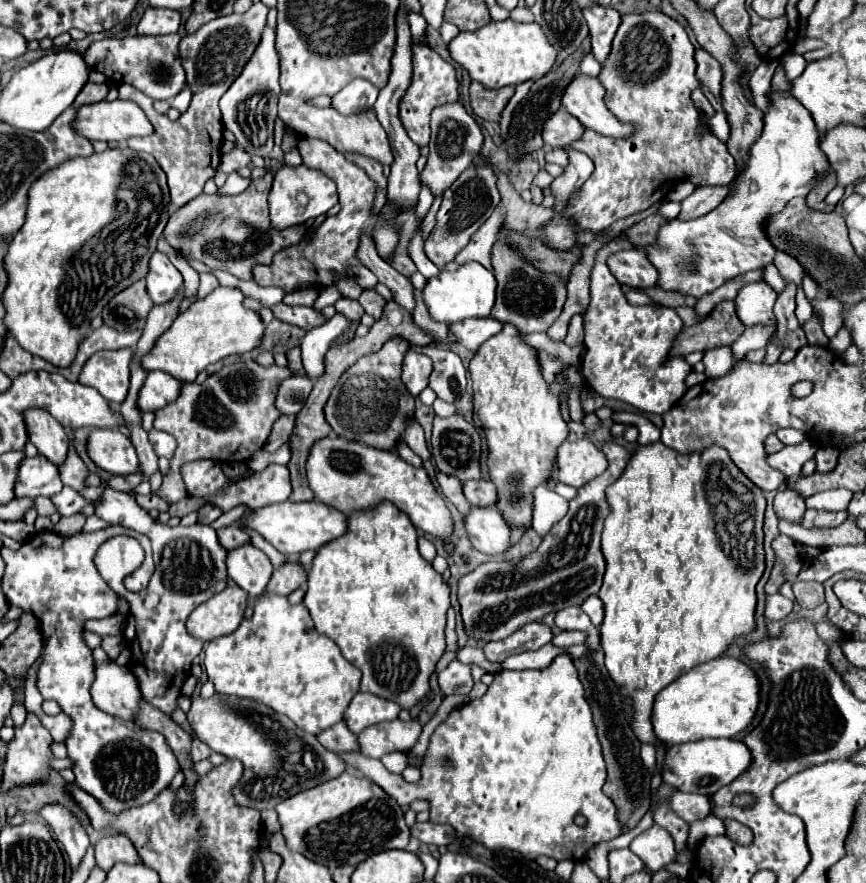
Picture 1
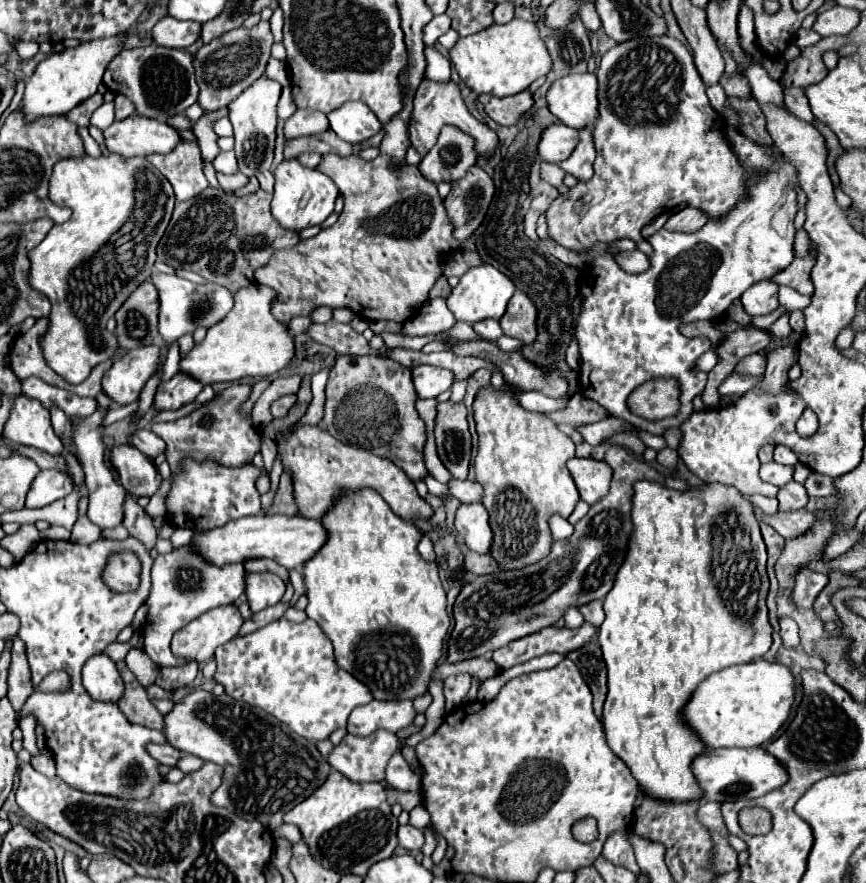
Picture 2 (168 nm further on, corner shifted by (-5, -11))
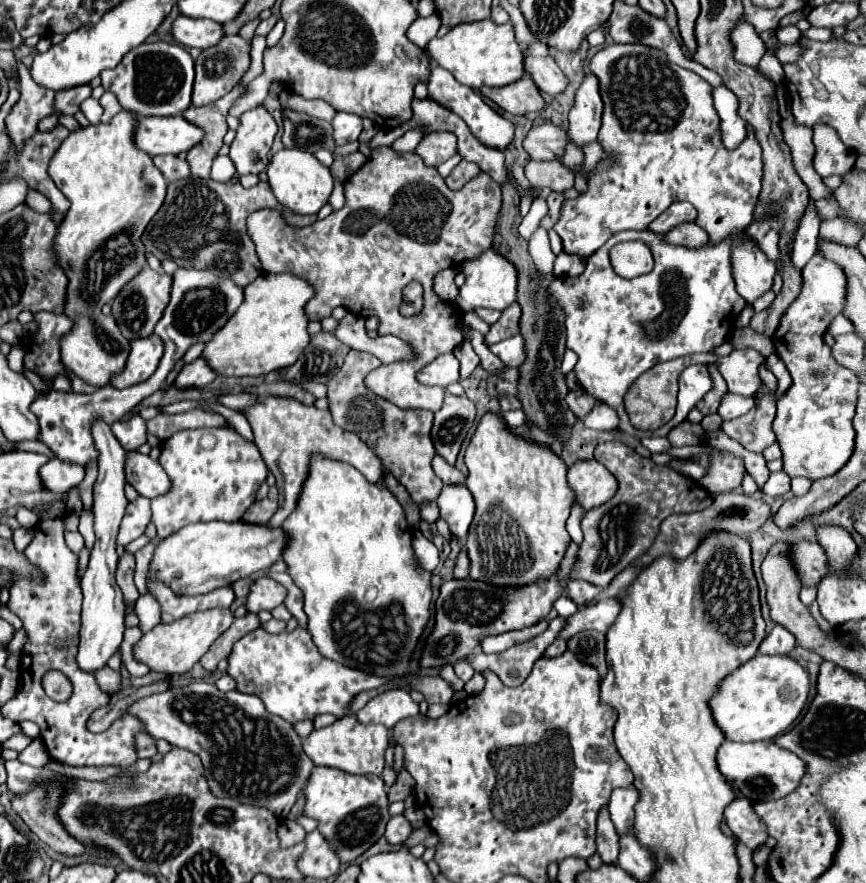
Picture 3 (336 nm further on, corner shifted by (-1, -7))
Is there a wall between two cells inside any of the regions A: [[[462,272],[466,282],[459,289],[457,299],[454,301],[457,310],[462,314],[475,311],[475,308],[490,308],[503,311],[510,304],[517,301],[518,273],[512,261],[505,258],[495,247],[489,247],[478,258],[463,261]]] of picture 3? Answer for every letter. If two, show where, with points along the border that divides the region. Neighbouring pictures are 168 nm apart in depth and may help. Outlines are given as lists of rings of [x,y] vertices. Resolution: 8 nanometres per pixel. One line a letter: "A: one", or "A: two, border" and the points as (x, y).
A: one

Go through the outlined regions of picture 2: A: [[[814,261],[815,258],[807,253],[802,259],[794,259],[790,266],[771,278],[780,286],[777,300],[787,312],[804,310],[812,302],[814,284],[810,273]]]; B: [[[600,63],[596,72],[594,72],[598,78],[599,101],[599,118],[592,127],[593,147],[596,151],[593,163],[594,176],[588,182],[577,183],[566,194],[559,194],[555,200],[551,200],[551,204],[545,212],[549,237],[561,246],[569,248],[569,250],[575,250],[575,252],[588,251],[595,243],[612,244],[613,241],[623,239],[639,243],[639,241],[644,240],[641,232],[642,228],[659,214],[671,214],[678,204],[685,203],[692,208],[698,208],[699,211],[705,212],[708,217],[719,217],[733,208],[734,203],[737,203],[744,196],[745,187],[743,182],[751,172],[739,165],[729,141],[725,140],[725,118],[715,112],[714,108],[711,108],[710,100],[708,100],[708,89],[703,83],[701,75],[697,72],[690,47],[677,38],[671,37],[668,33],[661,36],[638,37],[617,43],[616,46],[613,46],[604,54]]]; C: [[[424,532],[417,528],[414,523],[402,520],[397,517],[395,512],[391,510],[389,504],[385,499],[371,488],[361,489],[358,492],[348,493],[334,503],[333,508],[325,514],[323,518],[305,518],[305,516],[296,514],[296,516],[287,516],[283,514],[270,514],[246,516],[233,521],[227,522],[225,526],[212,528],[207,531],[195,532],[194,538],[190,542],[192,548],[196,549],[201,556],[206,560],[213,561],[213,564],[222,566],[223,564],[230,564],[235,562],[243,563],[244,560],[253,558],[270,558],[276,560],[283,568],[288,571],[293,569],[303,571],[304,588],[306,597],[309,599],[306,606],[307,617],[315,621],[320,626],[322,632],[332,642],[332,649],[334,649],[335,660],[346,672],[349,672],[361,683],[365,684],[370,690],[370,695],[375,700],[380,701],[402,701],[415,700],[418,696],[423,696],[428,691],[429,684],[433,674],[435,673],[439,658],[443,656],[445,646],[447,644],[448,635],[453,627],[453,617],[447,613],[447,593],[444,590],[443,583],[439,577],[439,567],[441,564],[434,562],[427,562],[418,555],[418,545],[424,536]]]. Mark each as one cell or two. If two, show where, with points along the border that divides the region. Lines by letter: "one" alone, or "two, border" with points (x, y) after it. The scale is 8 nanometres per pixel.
A: two, border (780, 286), (782, 284), (789, 285), (800, 293), (811, 296)
B: one
C: two, border (320, 518), (329, 535), (320, 549), (302, 568)

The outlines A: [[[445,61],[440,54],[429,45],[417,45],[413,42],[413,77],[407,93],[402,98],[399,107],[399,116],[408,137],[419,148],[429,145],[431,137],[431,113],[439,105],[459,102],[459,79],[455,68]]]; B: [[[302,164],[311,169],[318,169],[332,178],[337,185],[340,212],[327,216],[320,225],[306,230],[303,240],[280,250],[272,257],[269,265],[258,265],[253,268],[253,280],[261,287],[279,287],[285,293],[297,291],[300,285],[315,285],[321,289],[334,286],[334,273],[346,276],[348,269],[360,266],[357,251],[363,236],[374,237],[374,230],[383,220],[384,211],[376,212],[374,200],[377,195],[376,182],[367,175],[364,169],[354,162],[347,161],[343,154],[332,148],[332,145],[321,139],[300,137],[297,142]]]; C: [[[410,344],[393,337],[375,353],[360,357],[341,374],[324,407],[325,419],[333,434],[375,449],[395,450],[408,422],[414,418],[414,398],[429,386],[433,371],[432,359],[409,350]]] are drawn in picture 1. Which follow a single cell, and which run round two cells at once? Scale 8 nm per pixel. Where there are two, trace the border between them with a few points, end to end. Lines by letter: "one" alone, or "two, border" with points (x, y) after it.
A: one
B: one
C: two, border (409, 350), (402, 359), (400, 379), (405, 388), (414, 397)

